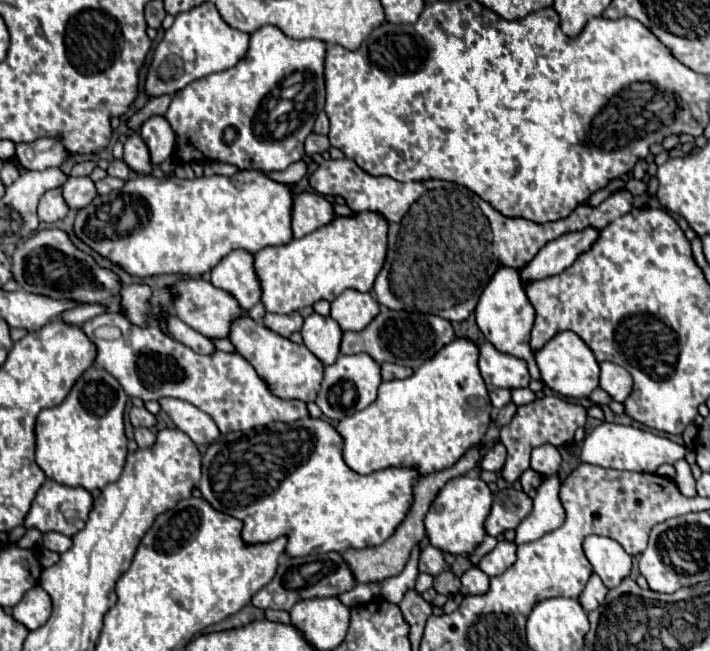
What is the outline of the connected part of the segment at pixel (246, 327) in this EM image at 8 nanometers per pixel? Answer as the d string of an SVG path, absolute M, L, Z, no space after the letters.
M248 315L238 317L238 321L234 321L234 325L230 325L228 339L232 341L234 349L252 363L252 367L258 371L258 375L270 385L274 395L278 395L282 399L300 399L304 403L316 399L320 383L322 383L322 375L324 375L324 365L322 365L322 361L318 361L318 357L314 357L314 353L310 353L306 349L306 345L292 343L290 339L256 323Z

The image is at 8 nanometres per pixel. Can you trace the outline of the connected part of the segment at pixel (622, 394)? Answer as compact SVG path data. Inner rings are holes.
M600 363L600 387L614 401L626 401L632 391L632 377L616 363Z

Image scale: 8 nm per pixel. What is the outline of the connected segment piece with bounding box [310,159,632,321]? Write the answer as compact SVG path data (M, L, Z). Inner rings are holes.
M342 159L342 161L320 161L318 169L310 175L310 185L322 193L322 195L340 195L344 197L346 205L356 211L356 213L364 213L364 211L378 211L380 215L386 217L388 221L388 255L386 255L386 267L384 271L378 275L378 279L374 281L374 293L376 299L386 305L388 309L396 309L396 311L418 311L418 313L430 313L430 315L438 315L442 319L448 321L464 321L476 307L482 289L486 287L488 279L494 277L494 273L500 267L512 267L512 269L520 269L524 267L548 241L558 239L564 233L572 233L572 231L582 231L586 227L594 227L594 229L602 229L606 227L610 221L630 213L630 191L620 189L614 191L608 199L604 199L598 207L592 205L578 205L578 209L574 209L574 213L570 213L570 217L564 217L562 221L552 221L552 223L534 223L528 219L510 219L504 217L502 213L498 213L496 209L492 209L492 205L488 205L486 201L482 201L474 191L456 185L456 183L448 183L448 181L408 181L408 183L400 183L392 177L374 177L368 175L366 171L362 171L352 159ZM422 229L436 229L436 235L432 235L432 247L430 247L430 239L426 239L424 245L420 245L418 241L422 241L418 233L424 233Z

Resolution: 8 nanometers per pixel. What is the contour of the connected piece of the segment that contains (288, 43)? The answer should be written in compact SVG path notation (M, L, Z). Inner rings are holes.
M274 25L254 31L250 35L250 49L238 65L192 81L172 97L164 119L176 135L176 159L186 163L210 159L236 165L238 169L260 171L284 171L290 163L304 159L304 139L312 133L314 119L324 103L324 55L326 45L322 41L294 41ZM292 73L304 73L312 81L312 105L304 105L300 125L288 129L288 135L282 139L274 139L276 125L268 121L266 97ZM308 111L310 115L304 115ZM226 131L232 131L228 141Z

